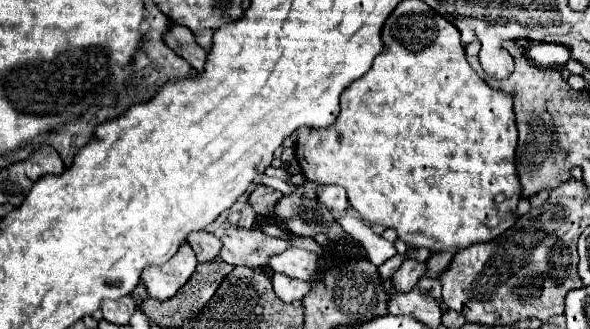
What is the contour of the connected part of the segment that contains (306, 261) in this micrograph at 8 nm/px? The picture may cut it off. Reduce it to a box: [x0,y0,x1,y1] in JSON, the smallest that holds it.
[269,248,319,282]

